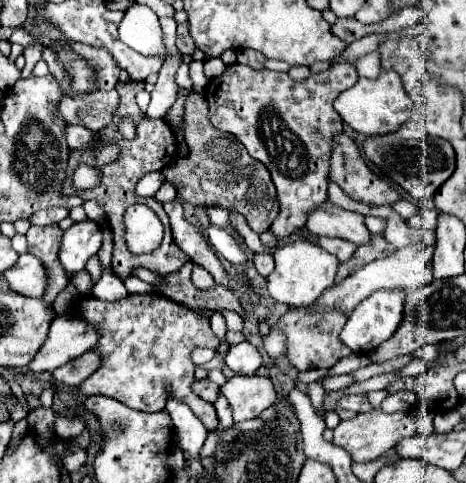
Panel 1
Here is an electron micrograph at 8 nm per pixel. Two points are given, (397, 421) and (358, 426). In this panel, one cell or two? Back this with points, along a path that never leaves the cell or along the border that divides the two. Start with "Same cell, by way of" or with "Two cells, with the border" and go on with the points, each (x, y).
Same cell, by way of (376, 427)

